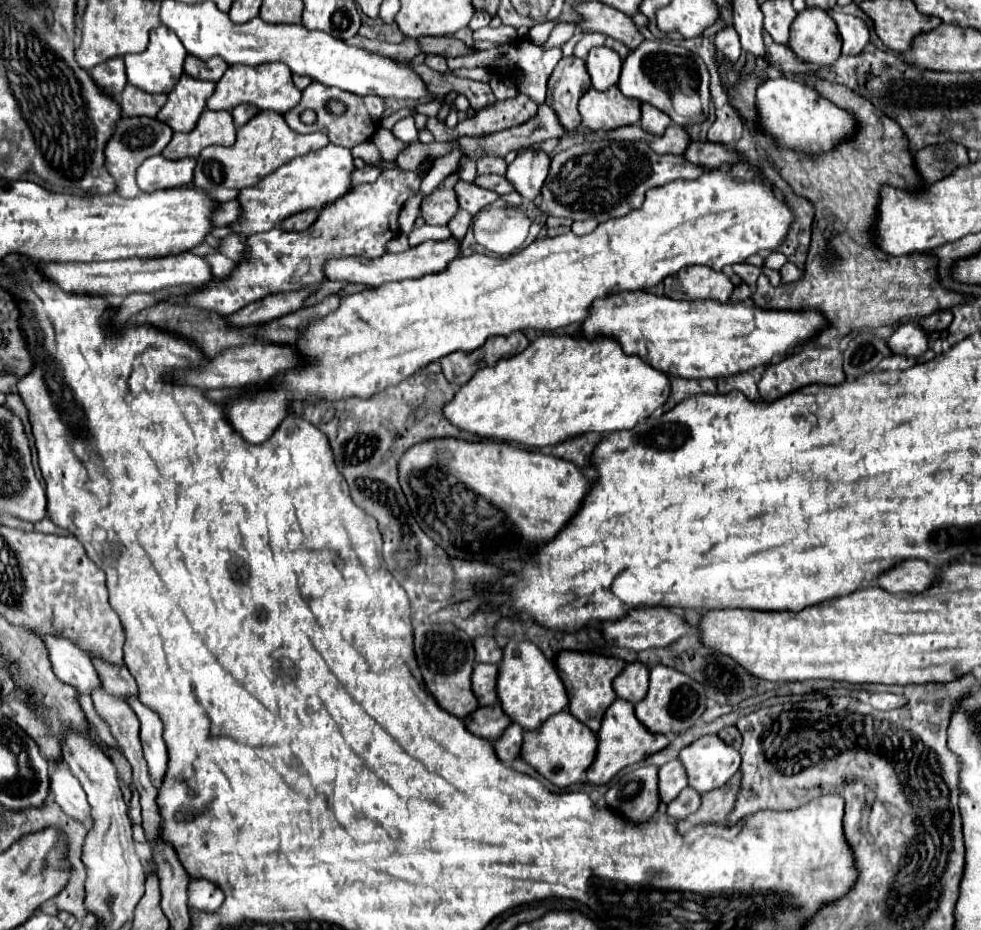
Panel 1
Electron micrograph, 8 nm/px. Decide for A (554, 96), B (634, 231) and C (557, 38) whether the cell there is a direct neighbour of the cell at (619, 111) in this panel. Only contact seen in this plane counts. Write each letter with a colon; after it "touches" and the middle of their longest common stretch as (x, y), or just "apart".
A: touches (578, 104)
B: apart
C: apart

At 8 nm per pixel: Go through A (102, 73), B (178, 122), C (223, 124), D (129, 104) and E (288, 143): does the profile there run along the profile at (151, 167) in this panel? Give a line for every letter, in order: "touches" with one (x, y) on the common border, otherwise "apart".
A: apart
B: apart
C: touches (176, 160)
D: apart
E: touches (193, 169)

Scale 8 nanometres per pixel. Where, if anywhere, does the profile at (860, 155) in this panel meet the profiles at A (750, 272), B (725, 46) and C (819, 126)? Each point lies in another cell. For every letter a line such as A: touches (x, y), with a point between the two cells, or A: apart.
A: touches (756, 280)
B: touches (725, 57)
C: touches (821, 96)

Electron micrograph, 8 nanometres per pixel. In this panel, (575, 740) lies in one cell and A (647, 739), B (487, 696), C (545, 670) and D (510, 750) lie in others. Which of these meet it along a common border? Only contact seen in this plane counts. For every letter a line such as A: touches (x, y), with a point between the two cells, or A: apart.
A: touches (594, 755)
B: apart
C: touches (545, 721)
D: touches (522, 744)

